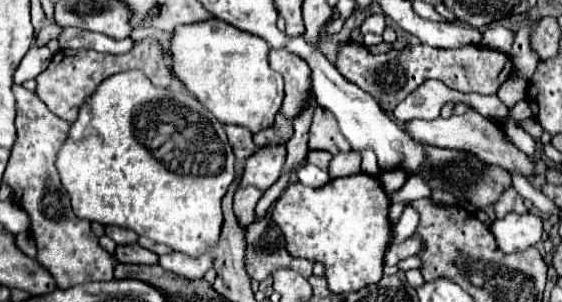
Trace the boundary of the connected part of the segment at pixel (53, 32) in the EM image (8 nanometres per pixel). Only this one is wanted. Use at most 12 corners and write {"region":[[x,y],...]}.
{"region":[[44,22],[34,44],[44,46],[58,38],[62,26]]}

